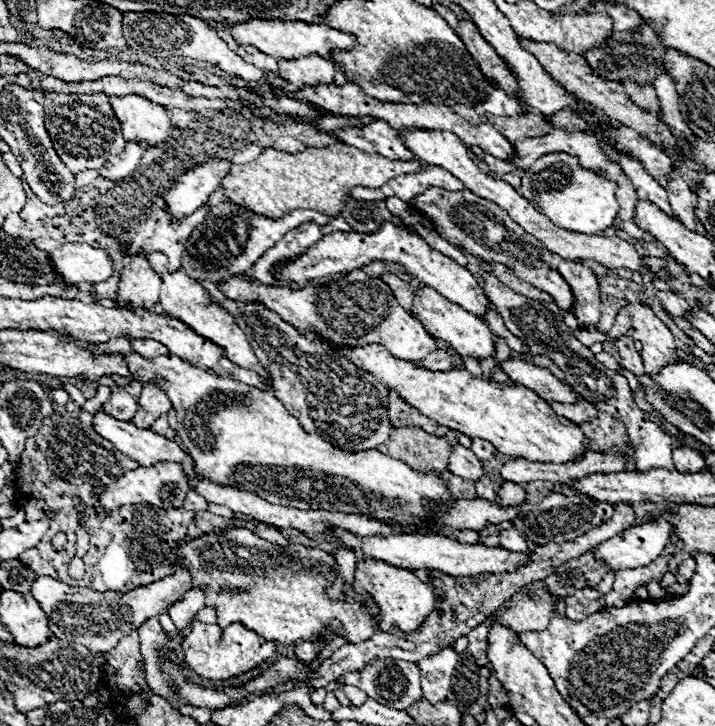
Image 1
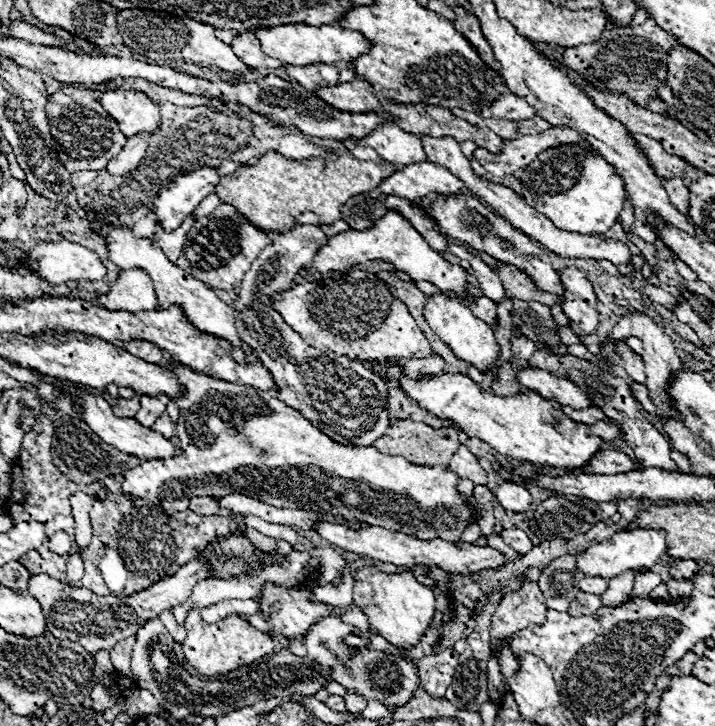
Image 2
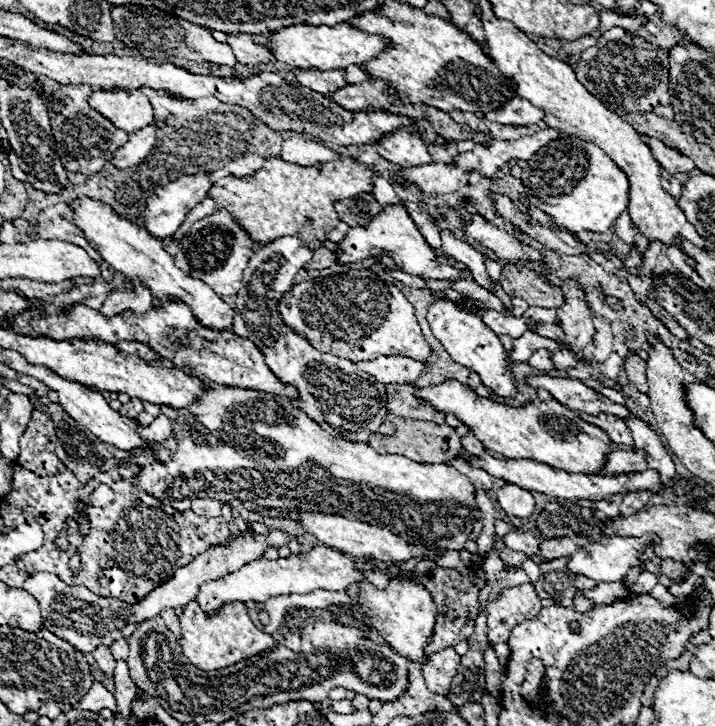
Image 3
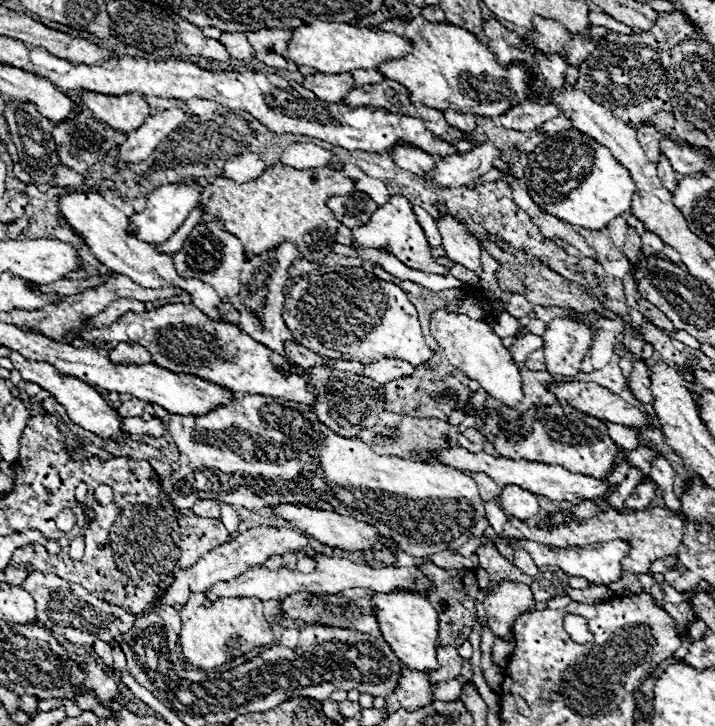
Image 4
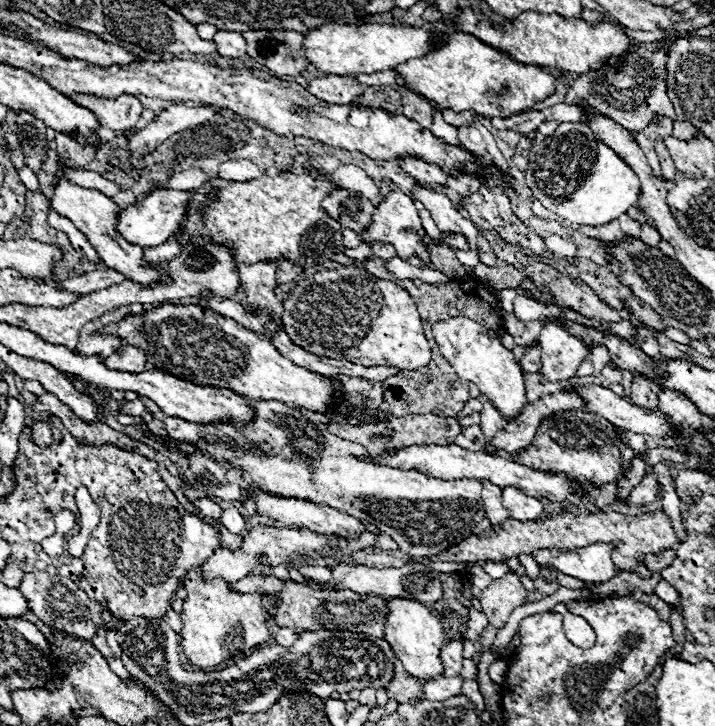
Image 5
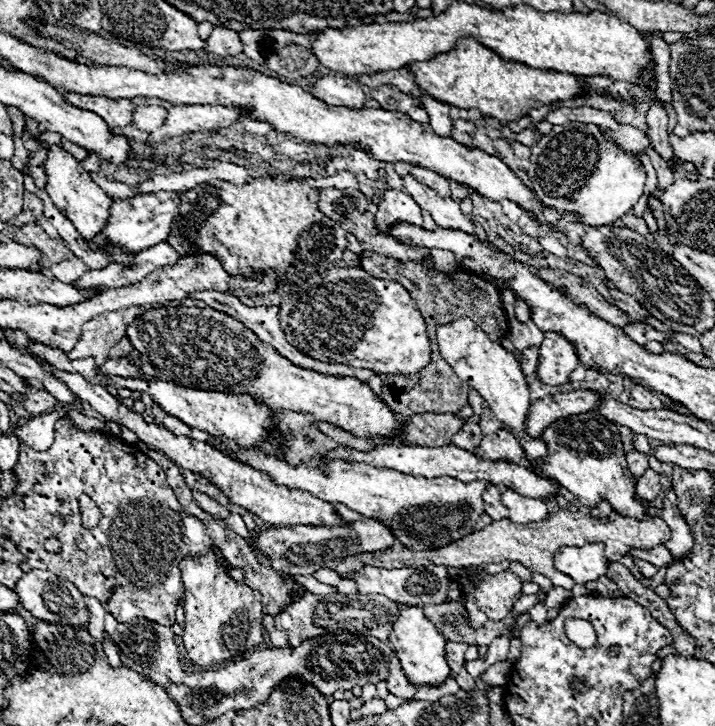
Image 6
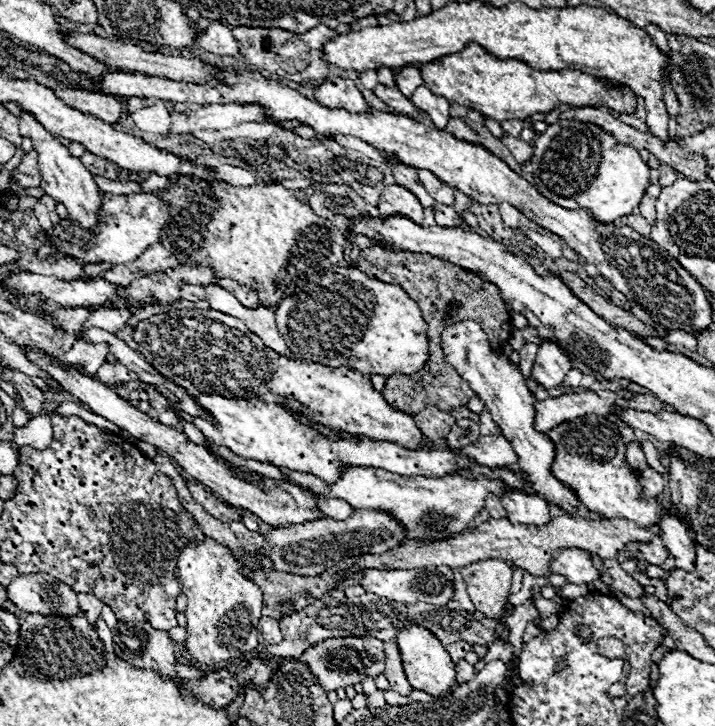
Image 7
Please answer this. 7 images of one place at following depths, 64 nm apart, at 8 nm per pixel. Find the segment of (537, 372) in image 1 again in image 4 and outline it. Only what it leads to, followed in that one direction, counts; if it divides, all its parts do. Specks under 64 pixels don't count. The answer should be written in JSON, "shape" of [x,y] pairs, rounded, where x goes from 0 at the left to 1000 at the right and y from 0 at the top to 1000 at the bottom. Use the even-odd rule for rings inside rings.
{"shape":[[[786,526],[778,529],[772,540],[778,543],[778,548],[794,551],[797,559],[831,576],[845,576],[856,584],[870,584],[876,590],[909,590],[909,579],[898,565],[881,559],[864,543],[831,526]]]}

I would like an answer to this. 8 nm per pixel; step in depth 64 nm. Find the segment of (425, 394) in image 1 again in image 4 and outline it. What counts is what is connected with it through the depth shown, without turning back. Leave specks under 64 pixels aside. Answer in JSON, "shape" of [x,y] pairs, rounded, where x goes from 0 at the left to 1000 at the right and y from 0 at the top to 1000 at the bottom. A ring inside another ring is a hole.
{"shape":[[[766,559],[750,570],[747,592],[738,598],[738,603],[730,603],[727,609],[710,609],[708,606],[708,587],[705,581],[688,567],[674,579],[674,598],[691,612],[694,623],[699,628],[716,631],[716,634],[744,634],[744,636],[761,636],[761,639],[783,639],[786,645],[794,645],[794,650],[811,650],[820,656],[831,656],[836,661],[848,661],[859,647],[859,634],[864,625],[862,609],[850,598],[850,587],[831,576],[820,573],[817,567],[800,562],[800,559]]]}

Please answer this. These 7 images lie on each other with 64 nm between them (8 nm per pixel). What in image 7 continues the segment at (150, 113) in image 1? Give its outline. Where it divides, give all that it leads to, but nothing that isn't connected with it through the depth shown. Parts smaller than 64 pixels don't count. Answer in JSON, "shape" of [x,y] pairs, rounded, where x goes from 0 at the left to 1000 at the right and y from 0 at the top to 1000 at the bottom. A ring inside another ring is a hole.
{"shape":[[[73,118],[73,124],[78,127],[81,135],[87,135],[98,149],[106,149],[117,157],[134,160],[151,171],[165,168],[168,154],[171,154],[171,143],[157,135],[157,132],[145,132],[145,129],[134,129],[134,127],[120,127],[120,124],[101,124],[101,121],[90,121],[90,118]]]}

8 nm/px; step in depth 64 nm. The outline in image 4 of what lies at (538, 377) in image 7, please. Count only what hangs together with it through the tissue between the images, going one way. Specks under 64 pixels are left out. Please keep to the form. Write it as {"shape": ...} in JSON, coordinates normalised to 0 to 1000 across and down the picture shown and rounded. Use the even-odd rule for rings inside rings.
{"shape":[[[778,438],[766,446],[758,468],[764,510],[772,518],[803,518],[828,474],[828,457],[820,446]]]}

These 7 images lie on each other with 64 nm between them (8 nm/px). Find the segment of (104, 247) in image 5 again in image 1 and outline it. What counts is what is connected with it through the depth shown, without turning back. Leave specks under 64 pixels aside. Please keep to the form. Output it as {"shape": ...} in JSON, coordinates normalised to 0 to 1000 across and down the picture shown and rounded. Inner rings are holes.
{"shape":[[[213,347],[204,353],[204,358],[210,361],[213,372],[218,377],[224,377],[227,383],[227,399],[224,399],[224,419],[221,419],[221,427],[224,433],[235,433],[235,435],[243,435],[243,438],[252,438],[255,444],[260,444],[271,457],[280,457],[280,463],[288,463],[294,466],[299,474],[310,477],[316,482],[316,490],[327,499],[327,501],[336,501],[338,507],[350,507],[350,510],[358,510],[364,512],[369,521],[375,521],[375,510],[361,499],[361,493],[355,490],[341,457],[333,452],[327,435],[308,419],[302,416],[291,399],[285,399],[277,386],[269,386],[260,375],[238,375],[235,372],[235,358],[229,350],[224,347]]]}

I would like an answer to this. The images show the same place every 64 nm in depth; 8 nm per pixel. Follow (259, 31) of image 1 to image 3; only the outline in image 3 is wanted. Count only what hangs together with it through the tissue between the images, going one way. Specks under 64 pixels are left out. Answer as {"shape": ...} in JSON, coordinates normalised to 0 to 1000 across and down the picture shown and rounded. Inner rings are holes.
{"shape":[[[484,30],[467,33],[467,36],[431,36],[431,33],[417,33],[406,39],[392,39],[380,50],[383,55],[383,77],[389,85],[406,88],[411,94],[442,94],[442,96],[484,96],[484,91],[506,91],[509,85],[526,80],[545,55],[534,50],[520,50],[509,47],[501,39],[487,36]]]}

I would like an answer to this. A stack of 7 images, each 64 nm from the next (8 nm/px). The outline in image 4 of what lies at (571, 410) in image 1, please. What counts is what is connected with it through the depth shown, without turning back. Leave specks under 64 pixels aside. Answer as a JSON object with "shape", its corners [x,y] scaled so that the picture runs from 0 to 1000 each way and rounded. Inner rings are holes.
{"shape":[[[848,581],[850,592],[853,592],[853,603],[867,614],[867,617],[876,617],[876,620],[890,620],[895,614],[895,603],[887,592],[876,590],[876,587],[867,587],[867,584],[856,584],[856,581]]]}

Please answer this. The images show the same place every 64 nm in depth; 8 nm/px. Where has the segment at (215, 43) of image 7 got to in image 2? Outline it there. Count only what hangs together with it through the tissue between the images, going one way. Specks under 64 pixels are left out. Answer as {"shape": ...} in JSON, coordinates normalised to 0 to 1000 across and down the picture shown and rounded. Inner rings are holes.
{"shape":[[[350,44],[327,50],[324,66],[327,66],[330,77],[336,77],[336,83],[344,91],[352,91],[352,94],[389,94],[389,91],[394,91],[392,83],[366,72],[364,58]]]}

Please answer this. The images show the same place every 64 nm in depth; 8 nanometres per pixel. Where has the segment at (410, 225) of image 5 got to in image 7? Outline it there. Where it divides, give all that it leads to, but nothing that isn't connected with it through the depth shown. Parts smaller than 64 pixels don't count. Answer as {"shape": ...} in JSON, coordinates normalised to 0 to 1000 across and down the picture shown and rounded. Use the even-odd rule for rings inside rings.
{"shape":[[[551,253],[551,256],[540,256],[531,267],[531,278],[529,278],[529,289],[534,300],[551,298],[551,295],[562,295],[568,300],[573,300],[582,309],[590,309],[593,303],[593,284],[587,281],[587,275],[565,256]]]}

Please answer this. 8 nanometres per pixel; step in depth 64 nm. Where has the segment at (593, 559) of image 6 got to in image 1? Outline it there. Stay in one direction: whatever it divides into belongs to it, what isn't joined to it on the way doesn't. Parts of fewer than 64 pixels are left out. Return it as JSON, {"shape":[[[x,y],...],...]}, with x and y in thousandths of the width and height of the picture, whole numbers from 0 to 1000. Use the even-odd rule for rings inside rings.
{"shape":[[[934,702],[917,719],[898,719],[892,725],[881,725],[878,730],[862,736],[859,741],[836,749],[825,760],[845,774],[853,788],[876,785],[876,782],[898,782],[915,774],[937,747],[937,719]],[[713,727],[713,730],[702,730],[697,736],[699,747],[705,755],[710,755],[713,760],[733,760],[738,758],[738,744],[722,730],[722,727]]]}

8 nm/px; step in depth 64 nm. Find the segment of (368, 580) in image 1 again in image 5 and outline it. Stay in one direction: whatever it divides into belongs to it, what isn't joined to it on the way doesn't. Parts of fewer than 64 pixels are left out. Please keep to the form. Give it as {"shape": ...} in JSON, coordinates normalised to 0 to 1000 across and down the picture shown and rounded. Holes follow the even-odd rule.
{"shape":[[[548,824],[540,826],[545,846],[543,846],[543,857],[540,857],[540,882],[548,890],[554,906],[565,915],[565,923],[573,931],[582,931],[585,937],[607,937],[610,931],[621,928],[621,915],[615,909],[615,893],[621,890],[621,884],[627,882],[613,851],[604,848],[601,837],[579,829],[579,826],[562,826],[562,824]]]}

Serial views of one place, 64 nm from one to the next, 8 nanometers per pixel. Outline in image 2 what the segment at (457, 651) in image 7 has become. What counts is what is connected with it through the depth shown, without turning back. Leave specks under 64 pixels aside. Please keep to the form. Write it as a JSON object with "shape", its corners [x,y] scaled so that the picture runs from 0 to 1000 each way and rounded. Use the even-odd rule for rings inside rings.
{"shape":[[[632,893],[621,895],[615,901],[593,904],[587,909],[587,920],[585,920],[587,942],[593,942],[593,950],[601,959],[621,961],[624,948],[635,937],[638,917],[641,917],[641,901]]]}

